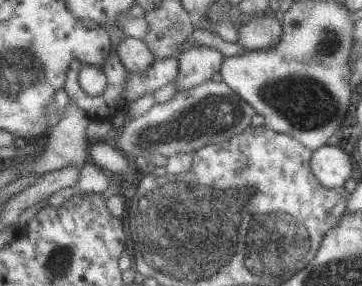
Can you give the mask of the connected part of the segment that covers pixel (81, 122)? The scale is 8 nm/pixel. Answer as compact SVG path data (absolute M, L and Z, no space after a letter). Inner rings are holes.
M69 101L59 122L49 129L44 152L35 159L30 172L38 176L69 165L81 168L87 158L87 126L91 121L79 106Z

